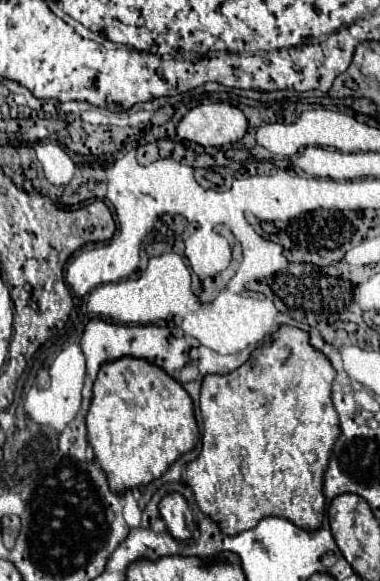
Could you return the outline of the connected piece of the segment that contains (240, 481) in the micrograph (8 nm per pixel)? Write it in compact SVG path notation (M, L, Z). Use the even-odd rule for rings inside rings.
M282 324L258 350L254 350L250 354L250 358L240 368L236 368L236 370L232 370L228 374L206 374L204 376L204 380L202 380L202 394L200 394L200 410L202 410L202 424L204 424L202 452L198 454L196 460L192 460L186 466L184 482L192 488L192 492L196 496L196 502L198 502L198 508L204 514L208 514L210 518L214 518L220 524L224 534L234 536L234 534L238 534L242 530L254 528L266 516L288 518L290 522L294 522L300 528L318 528L322 524L322 518L324 518L322 476L324 476L324 470L328 466L332 444L334 444L334 440L340 434L338 414L336 414L336 410L332 406L332 400L330 400L330 386L332 386L334 376L336 376L336 370L332 368L330 360L320 350L316 350L310 344L308 332L302 330L302 328L296 328L296 326L288 326L288 324Z

